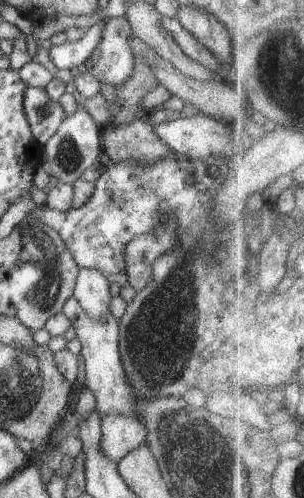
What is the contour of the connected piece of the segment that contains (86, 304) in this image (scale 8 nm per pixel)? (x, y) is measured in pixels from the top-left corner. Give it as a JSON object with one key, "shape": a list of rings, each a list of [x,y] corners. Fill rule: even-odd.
{"shape":[[[79,268],[76,284],[74,284],[73,297],[78,300],[84,312],[90,318],[104,318],[110,313],[110,282],[98,270],[92,268]]]}

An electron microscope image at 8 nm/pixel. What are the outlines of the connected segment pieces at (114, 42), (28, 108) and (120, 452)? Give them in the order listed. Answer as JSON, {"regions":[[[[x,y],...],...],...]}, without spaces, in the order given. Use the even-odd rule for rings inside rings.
{"regions":[[[[124,17],[109,18],[102,26],[100,44],[85,60],[87,71],[101,83],[120,86],[132,76],[134,57],[129,36],[130,24]]],[[[27,87],[24,90],[24,114],[28,119],[36,141],[41,146],[60,128],[66,118],[66,112],[60,103],[50,100],[45,89],[39,87]]],[[[108,414],[101,417],[100,450],[112,462],[120,462],[129,452],[145,446],[146,437],[146,428],[134,416]]]]}

